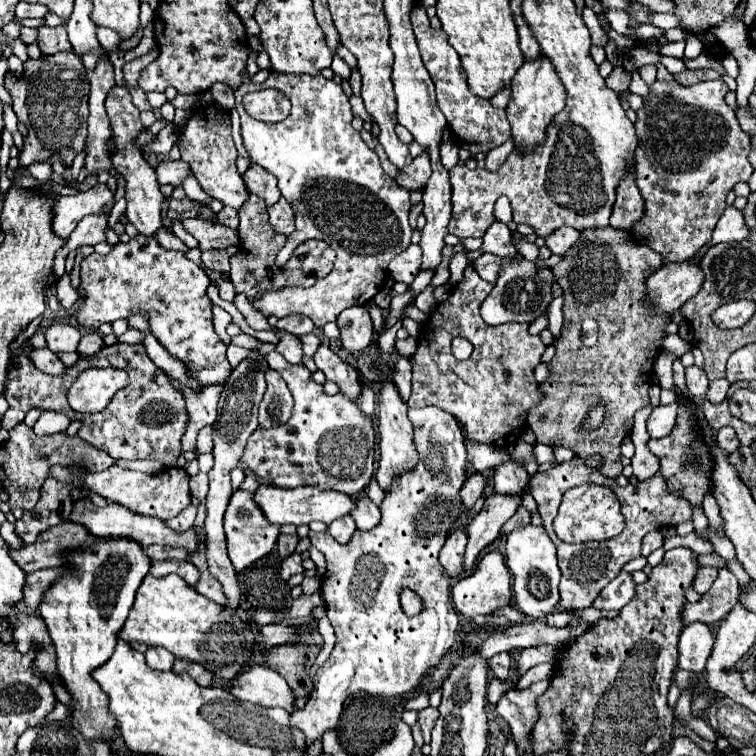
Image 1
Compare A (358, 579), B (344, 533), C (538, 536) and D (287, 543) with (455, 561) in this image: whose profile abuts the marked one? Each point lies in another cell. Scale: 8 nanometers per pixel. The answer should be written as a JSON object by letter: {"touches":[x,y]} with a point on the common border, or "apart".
{"A":{"touches":[439,553]},"B":"apart","C":"apart","D":"apart"}

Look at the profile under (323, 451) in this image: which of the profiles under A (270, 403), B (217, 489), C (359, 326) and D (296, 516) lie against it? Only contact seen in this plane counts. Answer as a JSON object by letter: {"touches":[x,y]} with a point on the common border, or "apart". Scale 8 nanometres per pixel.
{"A":{"touches":[291,396]},"B":{"touches":[245,445]},"C":"apart","D":{"touches":[308,485]}}

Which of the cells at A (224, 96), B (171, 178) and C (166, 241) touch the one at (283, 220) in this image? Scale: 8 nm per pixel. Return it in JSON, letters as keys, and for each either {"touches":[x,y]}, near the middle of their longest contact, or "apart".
{"A":"apart","B":"apart","C":"apart"}

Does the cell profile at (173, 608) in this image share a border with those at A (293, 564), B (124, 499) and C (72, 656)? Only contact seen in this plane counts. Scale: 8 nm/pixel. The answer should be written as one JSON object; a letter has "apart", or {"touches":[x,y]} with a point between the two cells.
{"A":"apart","B":"apart","C":{"touches":[132,604]}}

